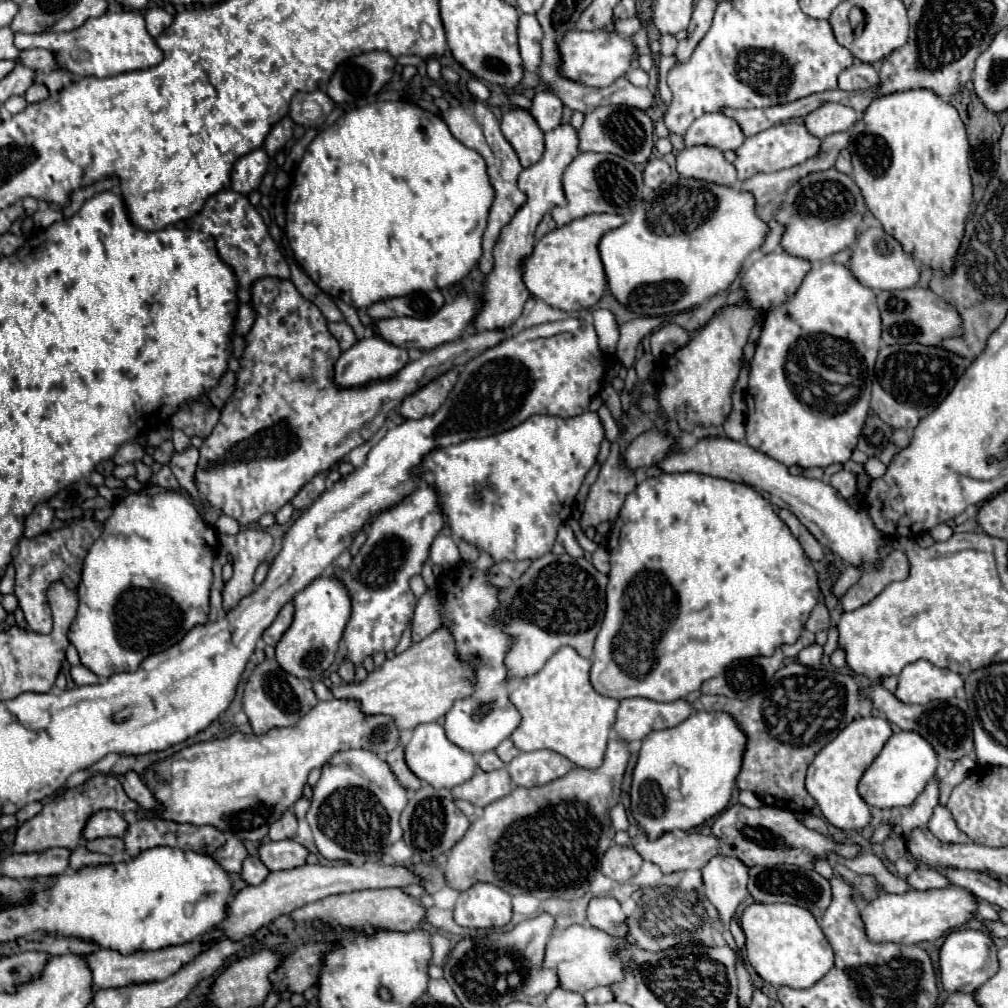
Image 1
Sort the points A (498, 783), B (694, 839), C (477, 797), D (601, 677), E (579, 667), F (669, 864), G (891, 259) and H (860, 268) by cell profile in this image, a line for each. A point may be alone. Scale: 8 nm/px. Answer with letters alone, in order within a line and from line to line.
A C
B F
D
E
G H

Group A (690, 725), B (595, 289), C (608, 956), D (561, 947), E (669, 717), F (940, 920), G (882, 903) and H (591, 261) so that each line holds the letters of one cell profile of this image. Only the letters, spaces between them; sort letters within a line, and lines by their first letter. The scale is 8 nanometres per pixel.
A
B H
C D
E
F G

